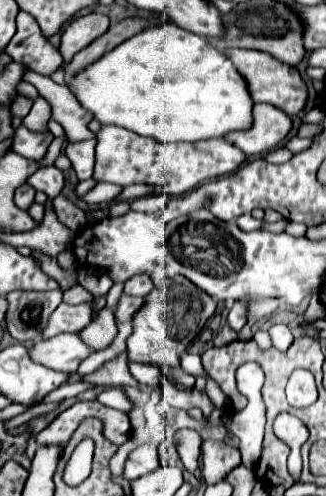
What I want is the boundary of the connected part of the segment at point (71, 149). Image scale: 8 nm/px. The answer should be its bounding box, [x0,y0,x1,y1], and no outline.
[66,139,96,181]

